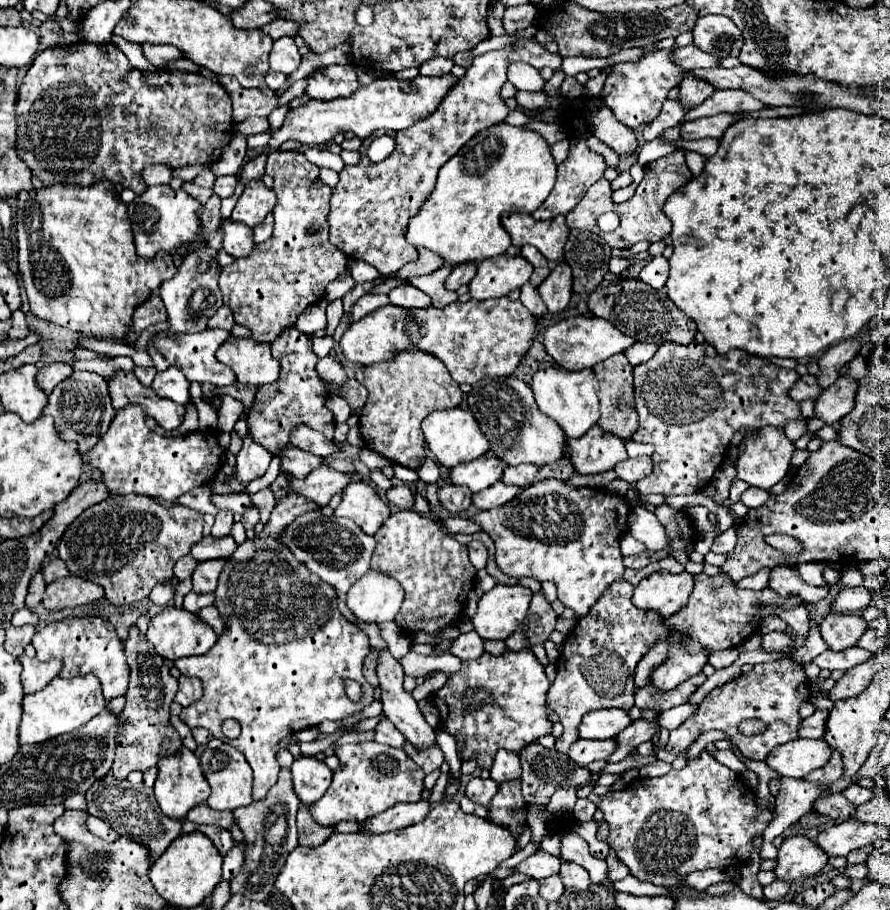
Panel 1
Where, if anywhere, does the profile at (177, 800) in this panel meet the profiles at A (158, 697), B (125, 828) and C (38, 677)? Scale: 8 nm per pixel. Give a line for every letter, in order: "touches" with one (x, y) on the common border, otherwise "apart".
A: touches (169, 755)
B: touches (161, 809)
C: apart

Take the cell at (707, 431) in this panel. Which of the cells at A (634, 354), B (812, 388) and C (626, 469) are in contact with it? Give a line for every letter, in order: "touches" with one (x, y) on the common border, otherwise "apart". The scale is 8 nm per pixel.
A: touches (649, 359)
B: touches (791, 397)
C: touches (650, 473)

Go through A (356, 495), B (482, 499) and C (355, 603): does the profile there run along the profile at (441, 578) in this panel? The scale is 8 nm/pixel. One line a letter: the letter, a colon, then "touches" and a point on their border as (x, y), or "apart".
A: touches (384, 521)
B: apart
C: touches (398, 584)

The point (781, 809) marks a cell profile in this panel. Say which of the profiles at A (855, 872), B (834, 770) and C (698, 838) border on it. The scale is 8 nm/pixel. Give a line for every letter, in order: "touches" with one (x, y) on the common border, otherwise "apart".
A: apart
B: touches (814, 784)
C: touches (768, 823)

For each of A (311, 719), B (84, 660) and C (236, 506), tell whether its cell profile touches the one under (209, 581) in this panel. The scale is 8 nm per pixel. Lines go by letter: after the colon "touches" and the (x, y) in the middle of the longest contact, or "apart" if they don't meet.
A: touches (219, 576)
B: apart
C: apart

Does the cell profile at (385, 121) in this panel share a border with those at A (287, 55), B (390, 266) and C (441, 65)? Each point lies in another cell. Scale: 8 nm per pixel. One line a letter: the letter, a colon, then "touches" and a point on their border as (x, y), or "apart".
A: apart
B: touches (416, 121)
C: touches (434, 76)

